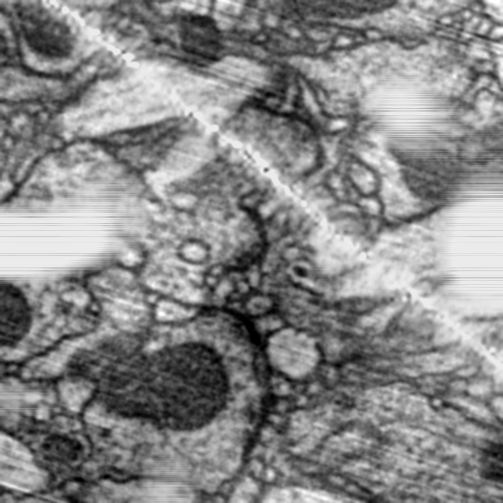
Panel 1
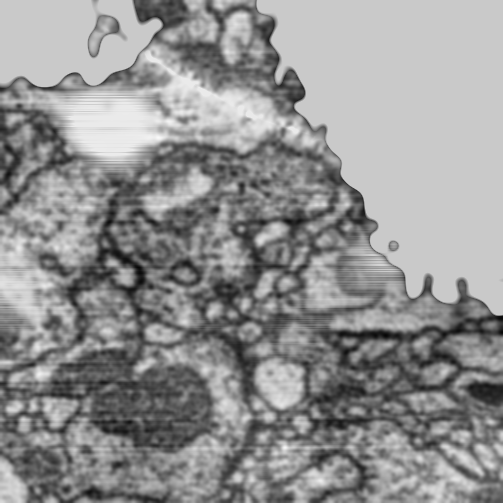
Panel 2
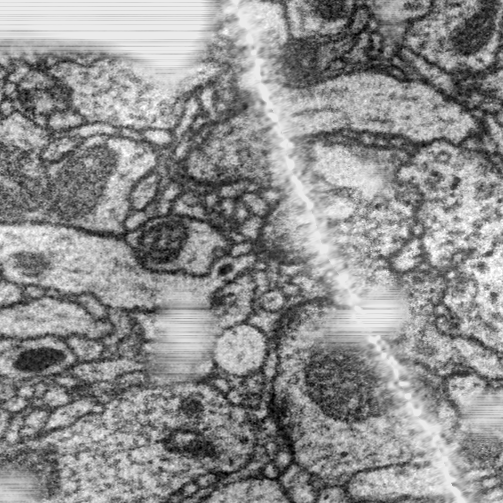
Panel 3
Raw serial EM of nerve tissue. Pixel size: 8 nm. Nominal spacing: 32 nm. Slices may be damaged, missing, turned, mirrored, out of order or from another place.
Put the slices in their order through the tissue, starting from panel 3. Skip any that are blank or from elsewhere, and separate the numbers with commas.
3, 1, 2

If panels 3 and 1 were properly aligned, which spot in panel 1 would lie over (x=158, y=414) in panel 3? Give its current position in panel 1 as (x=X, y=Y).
(x=377, y=411)

